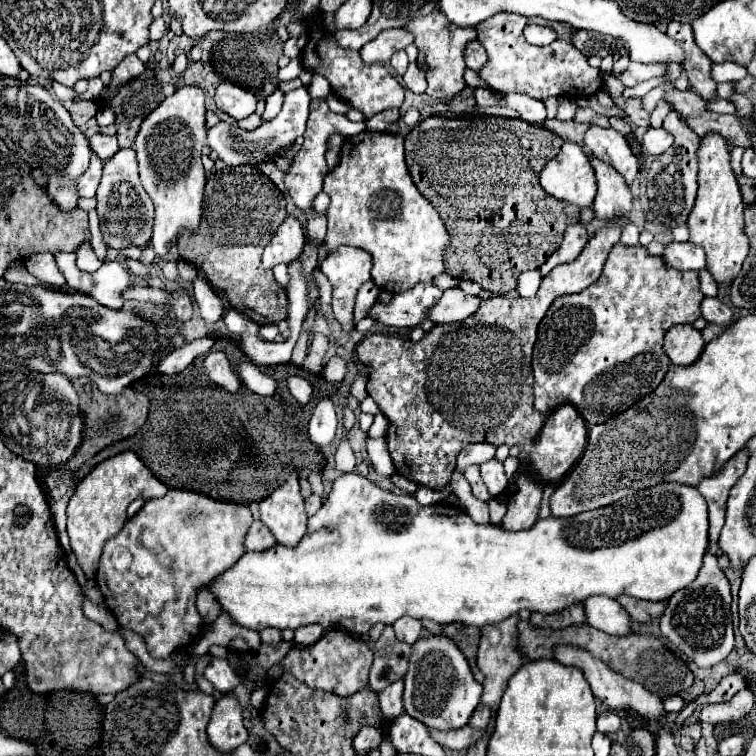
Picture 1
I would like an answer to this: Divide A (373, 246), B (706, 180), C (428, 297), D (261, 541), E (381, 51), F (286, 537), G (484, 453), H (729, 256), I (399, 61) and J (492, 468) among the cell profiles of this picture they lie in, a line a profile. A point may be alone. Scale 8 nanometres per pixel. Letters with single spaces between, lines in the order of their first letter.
A
B H
C
D
E
F
G
I
J

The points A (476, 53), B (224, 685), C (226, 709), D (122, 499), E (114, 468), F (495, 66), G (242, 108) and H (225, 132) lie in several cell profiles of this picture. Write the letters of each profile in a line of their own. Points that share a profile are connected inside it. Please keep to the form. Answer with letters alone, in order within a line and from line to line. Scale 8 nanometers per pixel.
A
B
C
D E
F
G
H

